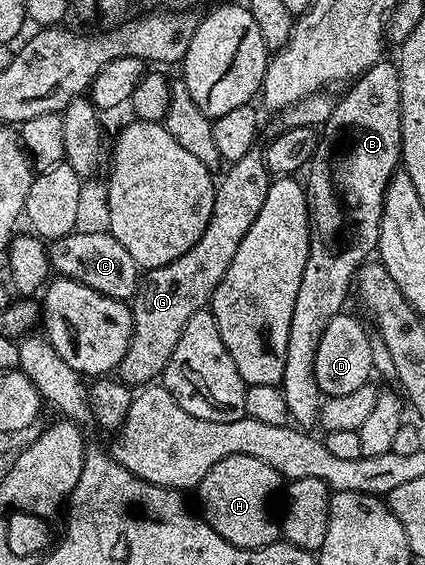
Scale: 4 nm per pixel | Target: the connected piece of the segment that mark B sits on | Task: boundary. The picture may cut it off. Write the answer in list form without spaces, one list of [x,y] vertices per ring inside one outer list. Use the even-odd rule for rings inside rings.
[[[382,58],[351,81],[349,88],[352,89],[340,101],[333,103],[330,118],[322,125],[316,152],[306,169],[311,242],[291,314],[286,364],[280,383],[291,421],[304,430],[315,427],[319,421],[322,393],[314,362],[321,334],[330,318],[343,311],[357,269],[376,249],[384,191],[402,160],[399,67],[388,58]]]

